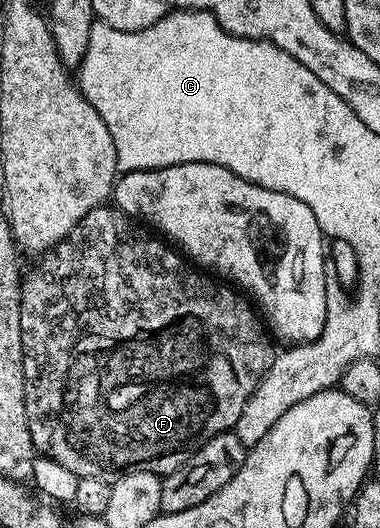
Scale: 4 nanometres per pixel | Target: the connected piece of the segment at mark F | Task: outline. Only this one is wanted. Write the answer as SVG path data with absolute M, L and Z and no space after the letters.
M105 204L94 208L84 217L84 221L43 259L45 262L41 266L36 266L29 274L27 271L23 275L20 284L22 348L26 368L26 416L30 416L30 436L41 455L54 459L58 464L62 464L62 468L70 468L70 472L74 472L77 478L119 476L132 472L163 476L174 472L179 466L186 464L186 460L190 460L190 456L194 456L194 452L201 450L214 436L229 433L235 427L238 416L242 416L242 408L246 408L246 400L250 400L250 396L266 376L274 357L273 339L261 315L243 293L201 272L167 241L153 236L147 229L144 231L139 228L144 229L127 214L117 210L115 205Z

